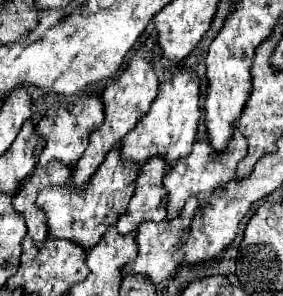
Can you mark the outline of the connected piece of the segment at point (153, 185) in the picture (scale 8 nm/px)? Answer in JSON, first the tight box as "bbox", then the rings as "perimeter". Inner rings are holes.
{"bbox":[116,157,168,235],"perimeter":[[[152,157],[152,161],[142,167],[130,205],[116,223],[118,233],[126,235],[130,231],[136,231],[142,221],[164,221],[168,193],[164,193],[162,179],[166,175],[166,169],[168,167],[164,161],[160,161],[160,157]]]}

